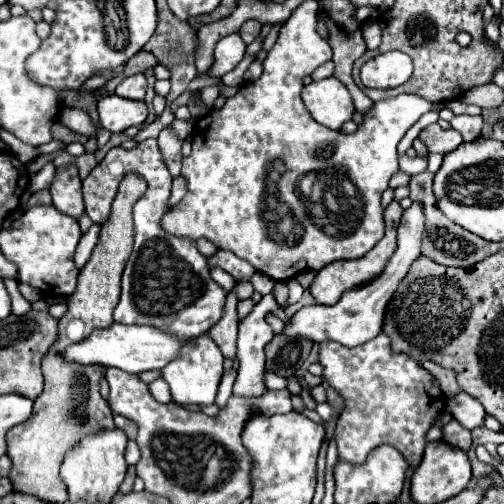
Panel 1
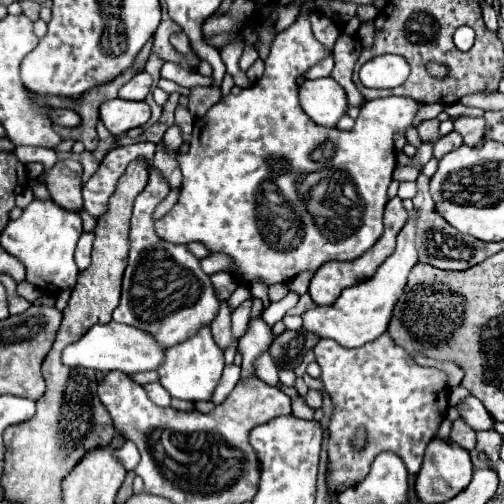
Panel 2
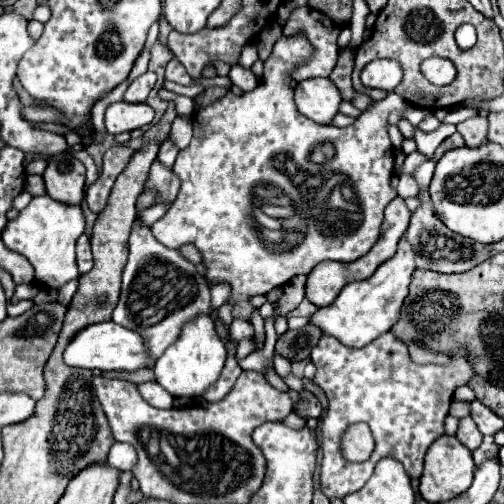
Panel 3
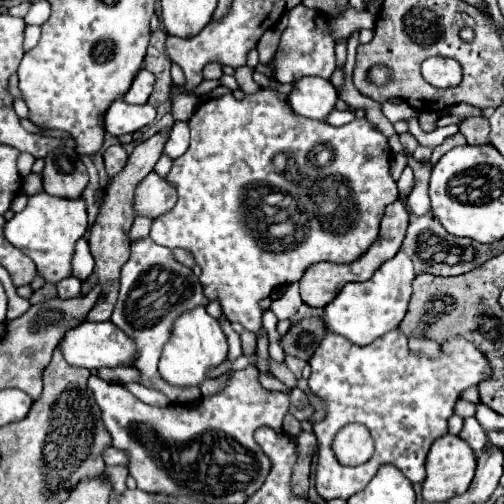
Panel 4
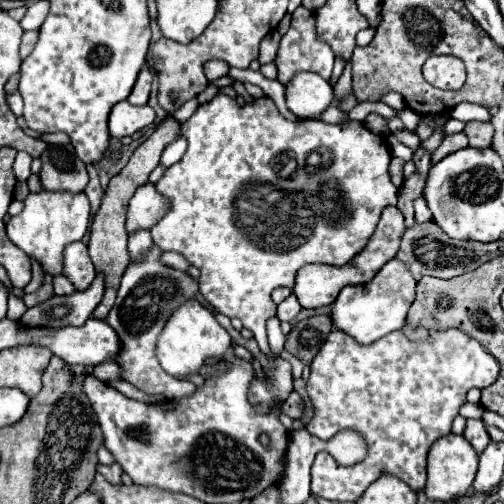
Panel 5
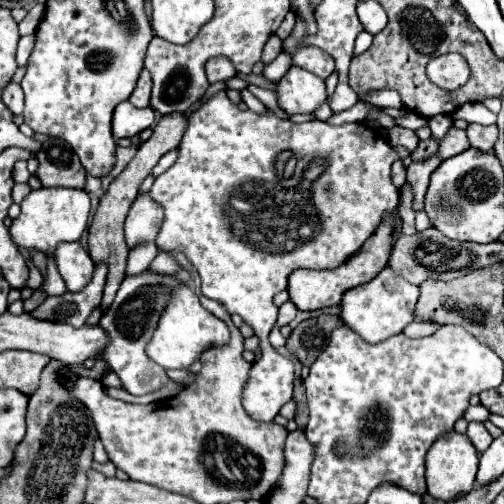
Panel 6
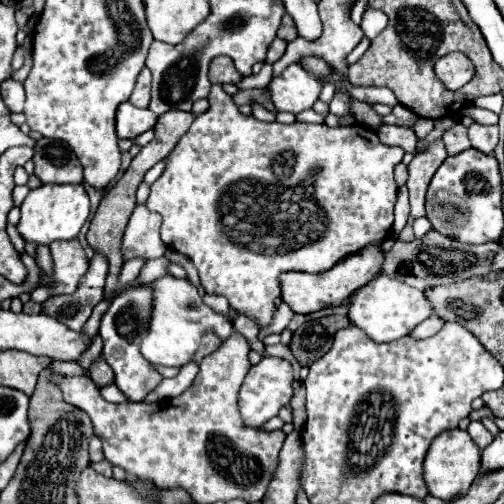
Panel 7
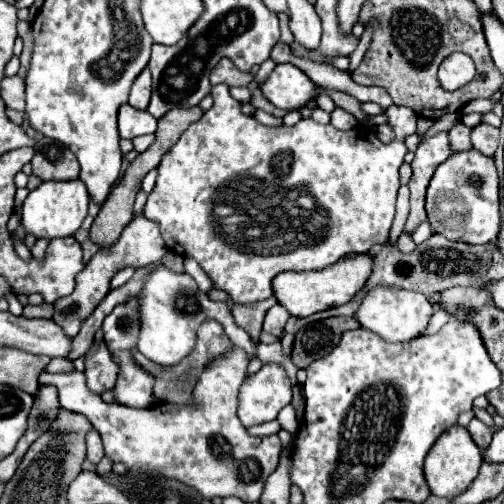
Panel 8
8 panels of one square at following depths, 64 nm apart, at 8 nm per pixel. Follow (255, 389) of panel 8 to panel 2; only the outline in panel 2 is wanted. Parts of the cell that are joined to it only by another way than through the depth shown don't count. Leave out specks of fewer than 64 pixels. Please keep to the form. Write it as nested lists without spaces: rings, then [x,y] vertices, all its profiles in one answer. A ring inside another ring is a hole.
[[[306,2],[298,20],[274,38],[264,76],[254,86],[236,96],[224,96],[204,116],[194,120],[190,148],[186,154],[178,154],[182,172],[178,202],[164,218],[154,222],[156,234],[166,242],[202,242],[210,254],[220,252],[230,256],[234,274],[248,286],[254,282],[266,286],[288,282],[300,272],[316,272],[330,260],[356,260],[378,242],[382,236],[382,212],[388,202],[388,186],[396,168],[392,136],[394,132],[404,132],[420,108],[420,102],[412,98],[388,96],[366,102],[352,130],[312,124],[298,104],[296,80],[328,54],[312,36],[308,14],[314,8],[312,2]]]

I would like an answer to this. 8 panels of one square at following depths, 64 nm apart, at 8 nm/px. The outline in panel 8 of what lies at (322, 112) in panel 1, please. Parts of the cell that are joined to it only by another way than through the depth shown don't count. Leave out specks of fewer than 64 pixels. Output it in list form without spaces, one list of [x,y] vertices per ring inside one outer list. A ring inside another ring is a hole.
[[[276,64],[258,88],[266,100],[282,110],[300,110],[314,96],[314,82],[292,64]]]

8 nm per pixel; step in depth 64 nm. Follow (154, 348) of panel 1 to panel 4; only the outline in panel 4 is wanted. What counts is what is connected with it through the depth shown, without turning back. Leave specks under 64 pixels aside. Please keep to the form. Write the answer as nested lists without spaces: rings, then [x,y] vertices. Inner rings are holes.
[[[82,322],[76,328],[70,328],[58,348],[62,350],[62,356],[72,366],[82,366],[88,370],[98,368],[114,368],[114,366],[132,366],[132,354],[136,350],[136,344],[132,344],[130,336],[126,336],[120,328],[116,328],[112,322]]]

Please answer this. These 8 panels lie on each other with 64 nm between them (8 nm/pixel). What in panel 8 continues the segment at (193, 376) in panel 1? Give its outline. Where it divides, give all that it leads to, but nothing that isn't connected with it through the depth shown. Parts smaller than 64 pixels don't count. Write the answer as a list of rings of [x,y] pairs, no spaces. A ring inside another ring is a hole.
[[[164,264],[156,266],[138,296],[138,312],[140,312],[140,336],[138,336],[138,350],[152,362],[160,366],[172,366],[178,364],[188,352],[194,348],[196,342],[196,330],[204,320],[218,320],[228,338],[232,340],[234,346],[242,348],[248,354],[248,360],[256,358],[256,346],[246,330],[236,326],[232,312],[228,310],[226,302],[216,302],[210,300],[206,292],[200,292],[194,278],[188,274],[178,274]]]

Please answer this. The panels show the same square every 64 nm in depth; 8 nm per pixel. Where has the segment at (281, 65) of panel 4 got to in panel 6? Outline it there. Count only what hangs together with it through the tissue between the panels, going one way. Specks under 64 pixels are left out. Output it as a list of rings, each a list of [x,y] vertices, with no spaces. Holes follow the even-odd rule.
[[[296,20],[296,28],[288,40],[284,40],[284,50],[292,52],[292,64],[300,66],[322,80],[326,80],[334,72],[334,60],[320,48],[300,46],[300,38],[304,38],[304,22]]]

